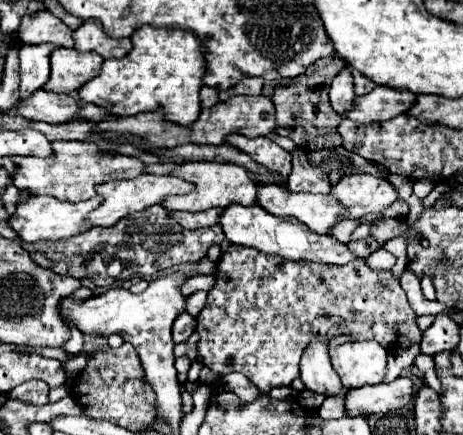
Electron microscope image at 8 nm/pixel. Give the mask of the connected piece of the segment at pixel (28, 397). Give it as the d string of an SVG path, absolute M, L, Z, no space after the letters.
M29 380L25 384L19 384L17 388L13 388L7 396L9 398L19 398L31 404L47 404L47 394L49 394L49 384L41 382L41 380Z

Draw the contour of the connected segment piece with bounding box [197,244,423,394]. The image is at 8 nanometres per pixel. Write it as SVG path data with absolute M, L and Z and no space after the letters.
M231 244L223 252L223 258L217 264L215 276L217 276L217 284L209 290L207 304L205 304L205 308L197 316L197 334L199 334L197 350L199 350L199 356L203 358L203 364L207 368L211 368L213 372L217 372L217 374L227 374L227 372L233 372L233 370L245 374L259 388L261 394L267 394L275 386L289 386L295 378L299 378L299 360L301 360L301 354L319 336L323 340L331 340L331 338L337 338L337 336L343 336L345 334L351 340L375 340L375 342L379 342L389 352L407 350L409 346L419 344L421 342L421 336L423 336L421 328L417 326L417 314L411 310L411 306L407 302L407 296L405 296L399 280L393 276L393 272L391 270L373 270L361 258L357 258L357 260L345 264L345 266L317 264L317 262L289 262L289 260L283 260L279 256L267 256L267 254L261 254L261 252L253 258L253 248L241 248L241 246L233 246Z

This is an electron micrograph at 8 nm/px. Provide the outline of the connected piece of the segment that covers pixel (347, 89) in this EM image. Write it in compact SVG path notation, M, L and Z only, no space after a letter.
M345 68L345 70L341 70L341 74L335 76L331 90L329 90L329 100L331 100L333 110L339 116L345 116L345 112L349 112L349 108L353 108L353 98L355 98L353 76L351 76L351 70Z

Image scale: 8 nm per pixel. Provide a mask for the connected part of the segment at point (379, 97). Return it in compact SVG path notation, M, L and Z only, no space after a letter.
M375 86L369 94L355 98L355 110L347 118L357 122L383 122L407 112L415 104L415 94L387 86Z

